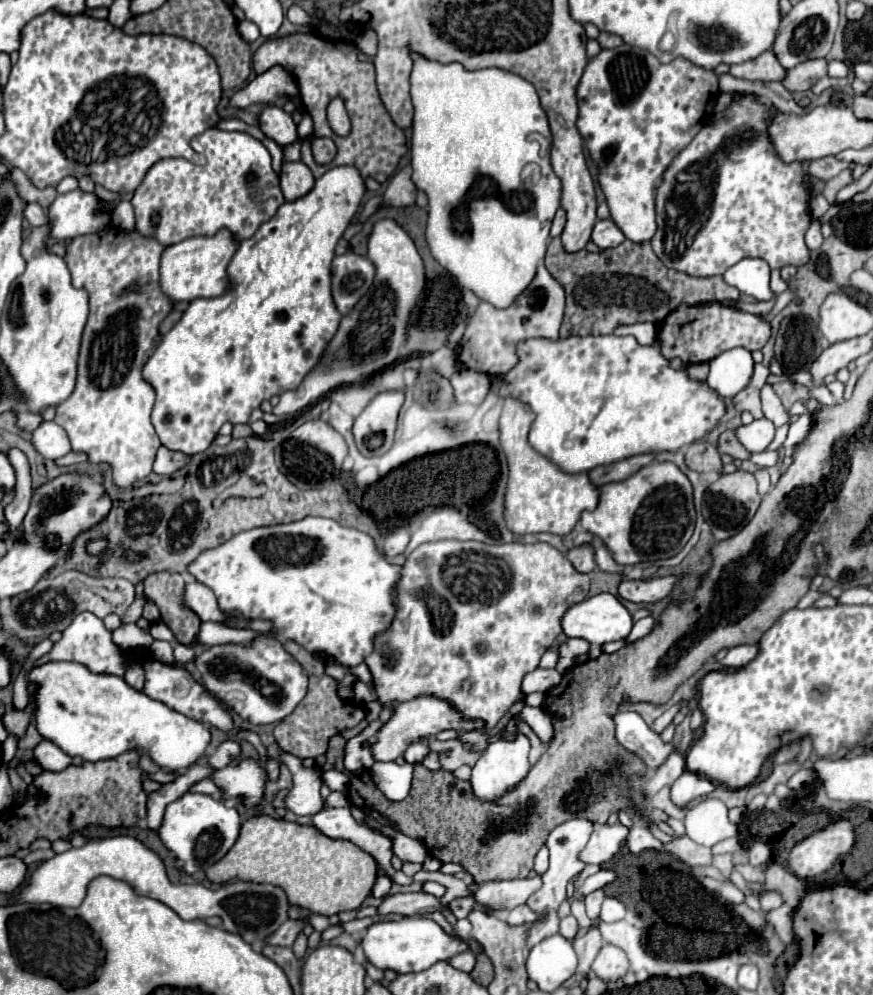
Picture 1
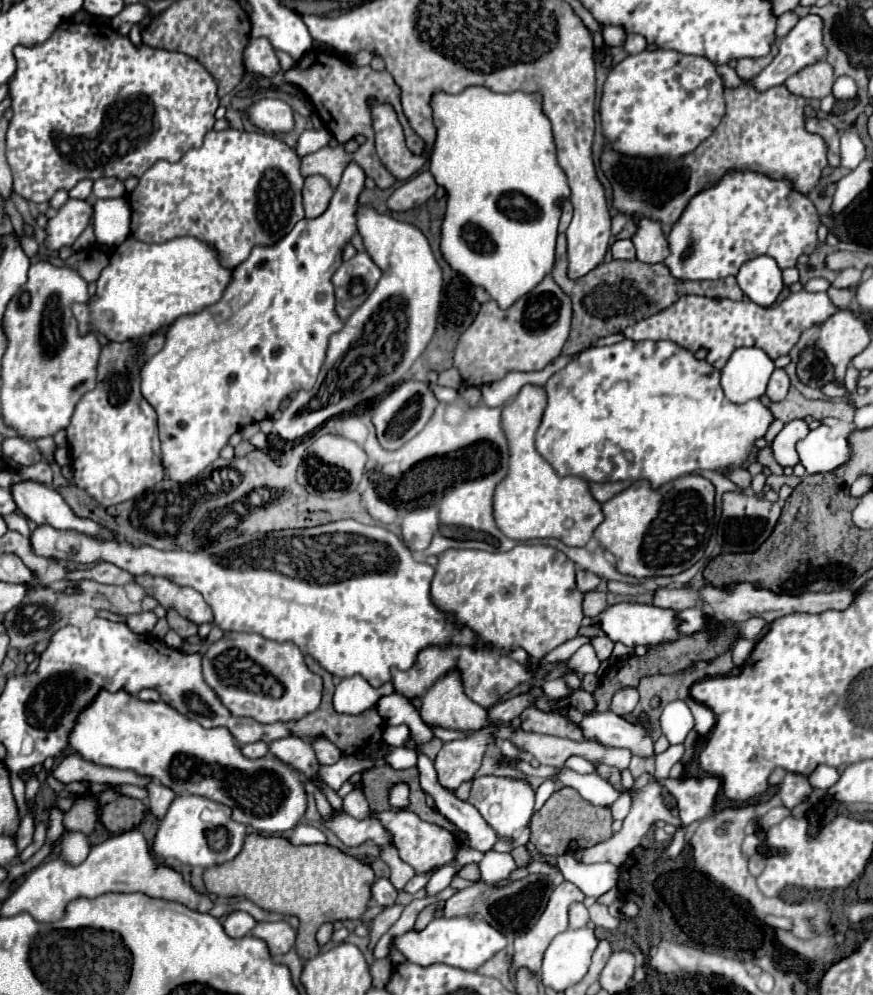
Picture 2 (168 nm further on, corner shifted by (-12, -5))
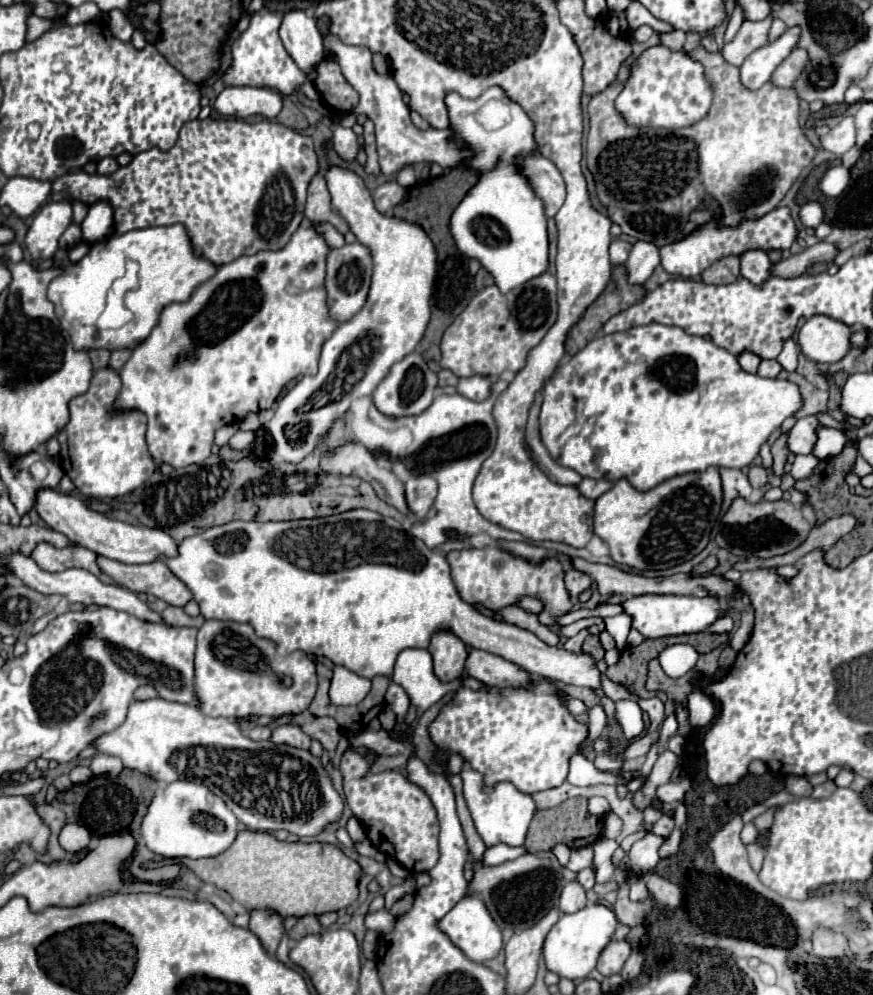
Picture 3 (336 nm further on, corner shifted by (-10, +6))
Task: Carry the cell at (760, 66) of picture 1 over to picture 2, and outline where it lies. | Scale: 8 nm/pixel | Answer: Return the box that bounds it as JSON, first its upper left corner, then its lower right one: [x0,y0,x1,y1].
[736,43,778,81]

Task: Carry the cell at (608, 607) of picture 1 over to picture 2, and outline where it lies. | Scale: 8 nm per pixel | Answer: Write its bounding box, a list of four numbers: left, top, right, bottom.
[596,603,680,647]

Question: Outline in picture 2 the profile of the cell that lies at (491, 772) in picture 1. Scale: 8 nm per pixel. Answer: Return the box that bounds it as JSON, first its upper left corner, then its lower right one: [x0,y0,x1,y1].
[468,775,534,843]

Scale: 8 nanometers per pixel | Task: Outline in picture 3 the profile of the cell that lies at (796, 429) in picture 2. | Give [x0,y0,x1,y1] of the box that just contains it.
[788,416,818,454]

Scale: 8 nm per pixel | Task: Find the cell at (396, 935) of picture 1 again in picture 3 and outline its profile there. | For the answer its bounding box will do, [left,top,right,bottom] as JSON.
[438,896,502,962]

